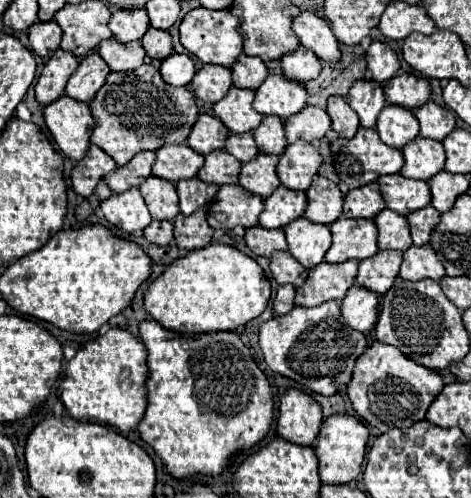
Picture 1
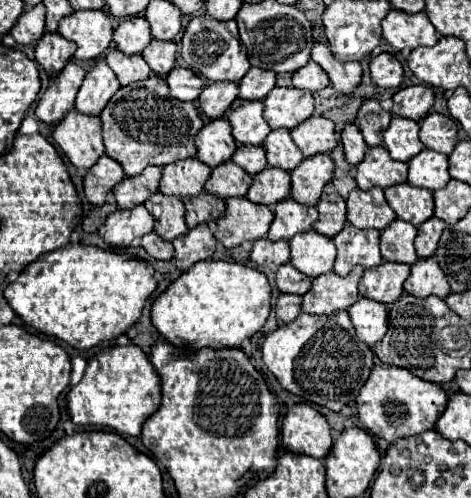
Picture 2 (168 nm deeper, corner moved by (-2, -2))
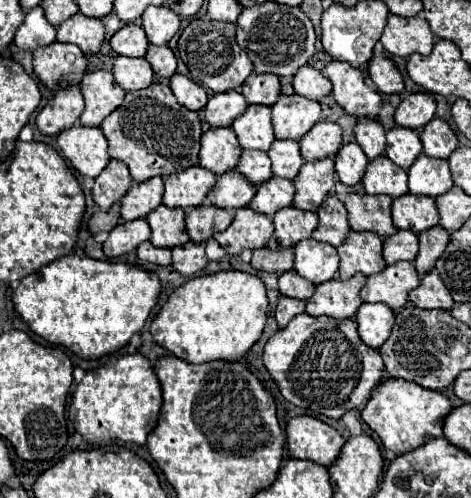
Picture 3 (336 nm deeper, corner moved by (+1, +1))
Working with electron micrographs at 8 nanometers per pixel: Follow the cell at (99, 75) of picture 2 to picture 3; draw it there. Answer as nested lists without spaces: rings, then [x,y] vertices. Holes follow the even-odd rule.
[[[98,70],[88,72],[82,80],[82,96],[84,96],[84,112],[80,116],[82,126],[94,126],[98,128],[104,118],[114,112],[124,100],[124,90],[116,84],[112,72]]]

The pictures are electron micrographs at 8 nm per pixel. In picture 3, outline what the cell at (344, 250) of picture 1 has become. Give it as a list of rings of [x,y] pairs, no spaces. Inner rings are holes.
[[[350,232],[348,240],[338,246],[340,254],[340,280],[348,280],[354,274],[372,276],[386,268],[382,256],[382,240],[374,232]]]

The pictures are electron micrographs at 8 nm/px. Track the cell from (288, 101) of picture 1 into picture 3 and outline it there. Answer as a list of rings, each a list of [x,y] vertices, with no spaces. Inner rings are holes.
[[[280,96],[272,106],[272,126],[278,140],[300,140],[318,120],[320,104],[304,96]]]

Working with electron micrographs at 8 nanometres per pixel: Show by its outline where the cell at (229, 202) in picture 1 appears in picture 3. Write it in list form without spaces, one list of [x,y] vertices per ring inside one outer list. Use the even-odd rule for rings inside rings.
[[[240,208],[236,210],[236,216],[232,224],[216,234],[216,242],[228,252],[228,254],[240,254],[242,250],[258,250],[264,248],[268,238],[274,232],[274,224],[268,216],[254,212],[252,208]]]

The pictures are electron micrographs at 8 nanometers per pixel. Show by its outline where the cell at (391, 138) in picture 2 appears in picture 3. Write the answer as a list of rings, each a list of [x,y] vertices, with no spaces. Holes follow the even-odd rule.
[[[396,126],[386,134],[386,140],[386,156],[404,170],[408,170],[414,164],[414,160],[422,154],[422,142],[416,130]]]

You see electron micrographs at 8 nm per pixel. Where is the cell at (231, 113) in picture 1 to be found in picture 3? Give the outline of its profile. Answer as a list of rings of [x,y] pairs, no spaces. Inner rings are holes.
[[[248,106],[244,116],[236,118],[232,128],[238,136],[238,142],[244,150],[262,150],[268,152],[272,146],[274,132],[272,132],[272,112],[264,106]]]

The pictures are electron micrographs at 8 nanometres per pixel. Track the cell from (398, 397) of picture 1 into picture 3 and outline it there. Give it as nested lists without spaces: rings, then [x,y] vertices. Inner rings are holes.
[[[392,378],[376,386],[370,402],[366,404],[366,408],[360,410],[360,414],[362,420],[368,424],[368,428],[380,438],[382,446],[394,452],[396,456],[402,456],[424,444],[428,436],[440,438],[444,418],[450,414],[450,410],[452,404],[444,394],[436,390],[426,390],[416,382]]]

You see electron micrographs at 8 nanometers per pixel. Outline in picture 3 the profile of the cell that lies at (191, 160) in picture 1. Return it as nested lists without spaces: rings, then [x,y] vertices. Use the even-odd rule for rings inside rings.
[[[192,166],[164,178],[164,204],[168,208],[198,208],[216,184],[216,176],[200,166]]]

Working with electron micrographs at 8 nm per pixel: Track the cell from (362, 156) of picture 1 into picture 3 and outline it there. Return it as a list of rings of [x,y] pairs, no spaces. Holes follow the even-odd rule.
[[[380,156],[368,164],[362,184],[366,194],[388,194],[390,198],[398,198],[408,192],[408,174],[388,156]]]

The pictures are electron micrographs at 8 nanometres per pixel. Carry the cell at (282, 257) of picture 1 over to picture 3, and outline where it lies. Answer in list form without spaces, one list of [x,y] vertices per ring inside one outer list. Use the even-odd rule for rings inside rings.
[[[294,270],[280,274],[278,278],[278,286],[280,286],[280,294],[288,296],[288,298],[298,298],[298,300],[308,300],[312,296],[312,292],[316,290],[316,286],[308,280],[304,280],[302,276],[298,276]]]

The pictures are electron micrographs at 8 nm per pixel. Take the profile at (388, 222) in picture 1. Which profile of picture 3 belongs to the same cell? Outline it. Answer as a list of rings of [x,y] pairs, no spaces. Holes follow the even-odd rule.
[[[398,230],[394,236],[383,242],[386,264],[396,264],[400,260],[414,260],[418,256],[418,236],[412,232]]]

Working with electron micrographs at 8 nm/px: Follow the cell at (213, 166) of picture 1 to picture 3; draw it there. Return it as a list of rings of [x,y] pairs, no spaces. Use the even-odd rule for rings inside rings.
[[[232,170],[224,176],[218,176],[218,182],[208,194],[206,204],[218,208],[244,208],[252,202],[252,196],[256,196],[256,186],[250,184],[238,170]]]

